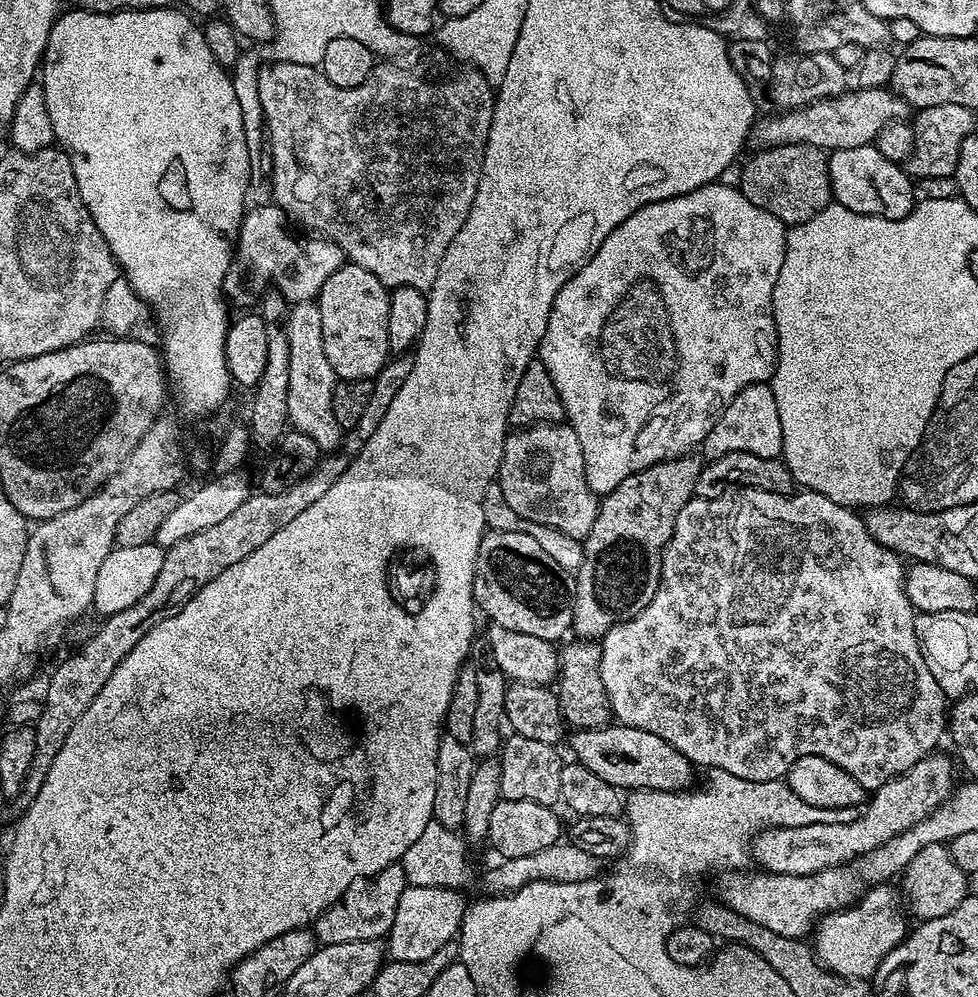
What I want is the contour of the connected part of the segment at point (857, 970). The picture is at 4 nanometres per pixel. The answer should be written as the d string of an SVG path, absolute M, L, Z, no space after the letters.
M888 882L877 884L847 908L828 913L817 923L814 929L814 951L816 959L829 972L849 981L875 977L882 958L886 958L886 954L890 954L890 950L894 950L894 946L902 943L908 935L909 917L898 903L897 889L895 892L891 887L893 885Z

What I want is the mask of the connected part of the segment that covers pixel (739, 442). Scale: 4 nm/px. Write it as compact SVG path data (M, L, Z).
M771 383L751 384L742 389L714 422L710 434L706 434L702 445L705 461L720 459L735 451L749 452L768 459L781 455L782 421L778 419L778 402L774 402Z

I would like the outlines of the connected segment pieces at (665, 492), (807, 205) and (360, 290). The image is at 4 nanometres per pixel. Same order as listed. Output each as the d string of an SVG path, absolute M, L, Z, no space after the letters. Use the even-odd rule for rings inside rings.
M696 454L679 456L677 460L663 460L638 474L630 474L630 478L622 478L622 482L618 482L618 486L614 486L614 490L599 501L600 509L594 518L594 526L582 541L584 561L574 574L576 601L571 631L576 632L577 637L599 641L615 624L624 624L650 606L654 590L658 590L664 547L672 537L676 515L688 500L693 499L695 483L704 466L705 461Z
M783 144L761 148L744 164L738 187L754 206L774 214L786 226L801 224L826 205L833 203L832 183L828 173L828 156L821 149L809 144Z
M346 262L326 278L318 297L322 316L322 345L340 380L372 380L390 359L386 318L390 318L389 289L370 270Z

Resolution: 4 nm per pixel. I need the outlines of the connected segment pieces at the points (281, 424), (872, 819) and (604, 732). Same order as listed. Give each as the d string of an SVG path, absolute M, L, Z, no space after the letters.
M275 290L265 291L259 300L258 314L264 319L266 326L266 366L263 367L262 378L259 379L252 394L254 398L248 425L251 443L255 447L264 448L275 445L288 424L286 400L289 398L290 339L287 338L286 326L290 305L288 300Z
M940 755L924 756L914 767L906 770L903 776L896 776L892 780L884 781L881 788L877 788L871 793L870 799L863 809L865 812L861 811L854 822L846 822L845 824L814 822L813 824L786 828L763 828L752 838L751 859L755 863L757 860L760 863L757 865L766 872L790 874L791 876L813 876L827 868L833 868L839 864L849 864L854 858L882 846L882 842L890 842L890 838L910 830L912 826L929 816L938 805L944 804L957 787L958 779L956 780L956 772L952 769L953 757Z
M609 722L602 728L573 731L571 736L572 752L576 755L573 757L578 763L586 766L586 770L594 770L598 778L610 782L610 786L615 788L645 792L682 792L697 783L697 769L693 764L678 750L674 750L674 746L658 738L658 734L650 734L650 730L638 730L629 724Z

